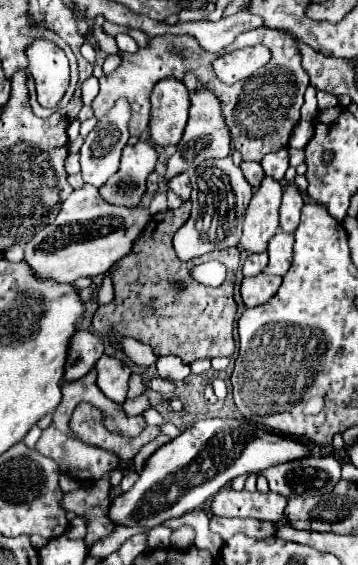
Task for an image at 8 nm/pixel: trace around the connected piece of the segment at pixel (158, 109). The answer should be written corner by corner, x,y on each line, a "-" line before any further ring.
162,79
152,91
150,137
156,145
178,145
188,121
190,97
180,79

